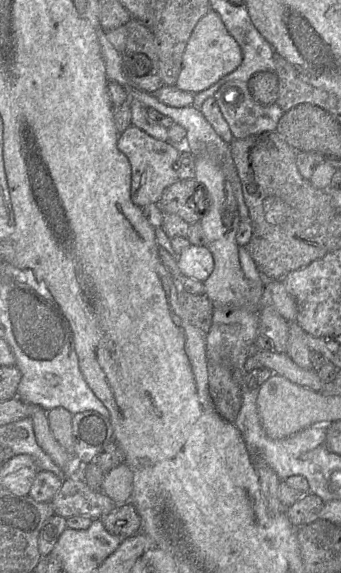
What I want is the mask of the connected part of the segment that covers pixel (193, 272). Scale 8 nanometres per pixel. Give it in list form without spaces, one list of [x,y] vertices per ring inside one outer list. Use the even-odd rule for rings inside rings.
[[[192,244],[177,255],[177,265],[183,275],[201,282],[209,277],[214,267],[208,248]]]

